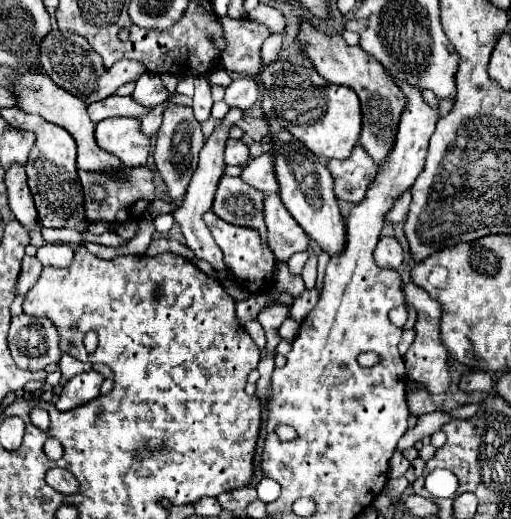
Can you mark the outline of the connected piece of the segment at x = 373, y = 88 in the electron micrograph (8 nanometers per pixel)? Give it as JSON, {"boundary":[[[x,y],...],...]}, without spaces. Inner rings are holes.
{"boundary":[[[308,19],[302,21],[300,33],[298,33],[298,43],[304,51],[304,55],[312,61],[314,69],[334,85],[346,85],[356,91],[362,103],[362,135],[360,135],[360,145],[372,155],[376,163],[384,161],[384,155],[392,149],[394,137],[396,137],[396,123],[400,121],[400,111],[406,103],[404,93],[396,85],[396,81],[386,73],[386,69],[372,57],[368,55],[362,47],[346,45],[344,37],[338,33],[322,33],[314,25],[310,25]]]}

